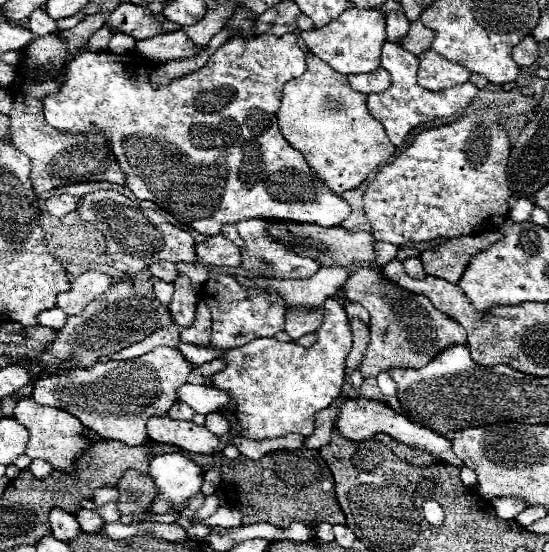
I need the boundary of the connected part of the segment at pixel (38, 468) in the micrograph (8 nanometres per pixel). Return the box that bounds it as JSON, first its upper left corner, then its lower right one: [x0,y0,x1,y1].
[28,460,54,480]

